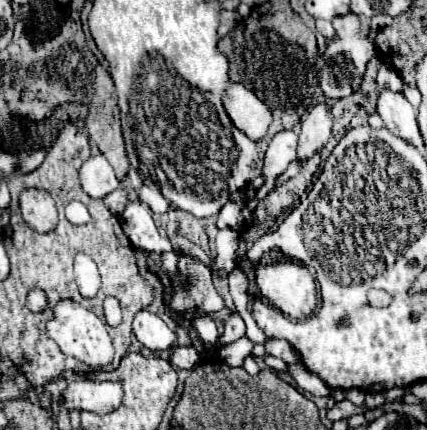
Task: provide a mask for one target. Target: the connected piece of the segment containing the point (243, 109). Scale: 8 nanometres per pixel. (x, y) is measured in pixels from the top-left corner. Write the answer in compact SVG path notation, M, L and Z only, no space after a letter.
M229 84L223 94L223 106L233 124L251 140L261 140L273 120L271 110L243 84Z

